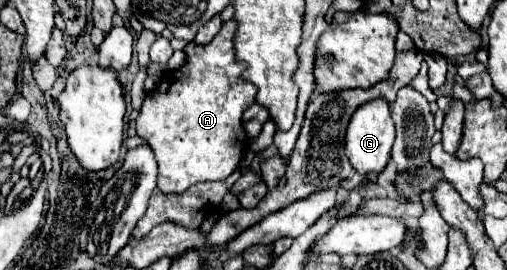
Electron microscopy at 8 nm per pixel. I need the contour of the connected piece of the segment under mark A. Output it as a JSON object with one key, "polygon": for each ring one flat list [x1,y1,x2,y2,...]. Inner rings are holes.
{"polygon":[[231,19,223,23,223,29,211,43,207,45,189,43,183,49,187,55,185,65,177,71,169,71,169,81,163,81,161,77,161,83,151,93,145,95,143,107,137,117,137,135,147,139,155,153,159,165,157,187,163,193,183,193,195,183,219,181,229,177,233,171,239,169,243,153,245,149,249,149,249,137,243,131,243,111,247,111,247,107,255,103,257,87,245,81,241,75,243,67,247,65,243,65,243,61,239,61,235,55,235,45,233,45,235,31,237,23,235,19]]}

